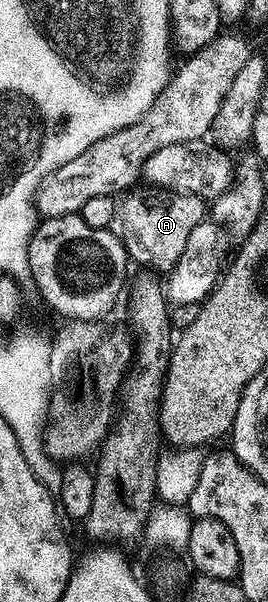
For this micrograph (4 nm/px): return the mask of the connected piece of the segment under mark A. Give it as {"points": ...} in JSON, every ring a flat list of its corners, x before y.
{"points":[[170,188,141,189,130,189,120,199,119,222,125,225,126,235,124,234,124,237,128,239,128,249,136,257,138,254,143,261,158,266,158,268,153,267,158,271,168,272,179,260,179,256,183,254,183,247,187,244,187,239,191,236,195,224,206,221,207,202,206,199,200,198,198,194]]}

